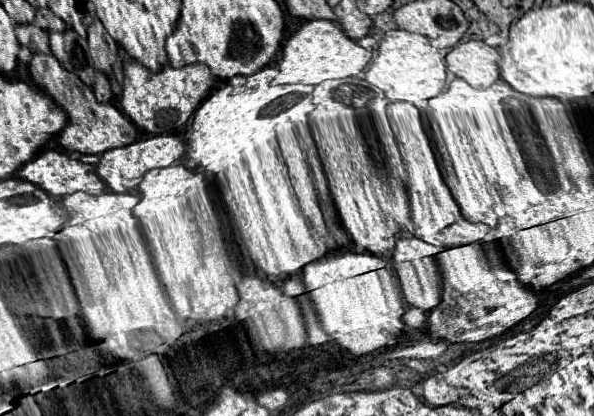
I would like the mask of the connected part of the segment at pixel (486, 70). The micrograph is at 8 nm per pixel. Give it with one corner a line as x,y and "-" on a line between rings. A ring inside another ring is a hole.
480,40
460,42
446,54
446,68
474,88
488,88
500,78
498,62
498,50

